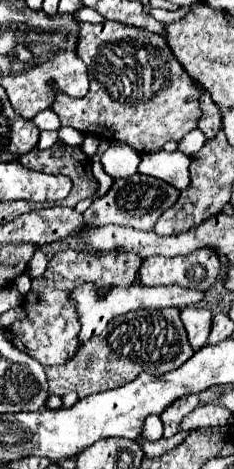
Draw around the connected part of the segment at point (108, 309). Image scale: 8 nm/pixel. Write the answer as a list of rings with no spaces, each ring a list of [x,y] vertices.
[[[138,281],[132,283],[130,287],[108,287],[104,293],[100,293],[100,289],[94,283],[84,283],[82,287],[76,287],[70,293],[70,301],[76,307],[78,321],[80,321],[80,327],[82,327],[80,335],[78,335],[80,343],[86,343],[94,335],[100,335],[110,319],[114,319],[118,315],[124,315],[128,311],[136,311],[136,309],[160,309],[160,307],[186,307],[186,305],[198,303],[200,299],[204,299],[202,291],[182,289],[180,285],[172,285],[172,287],[146,287],[146,285],[138,283]]]

